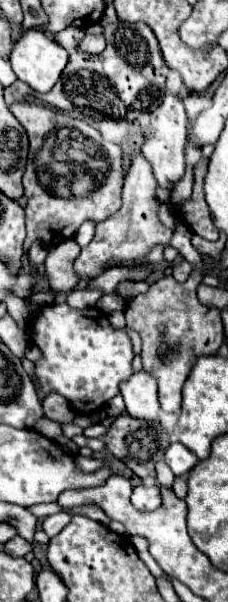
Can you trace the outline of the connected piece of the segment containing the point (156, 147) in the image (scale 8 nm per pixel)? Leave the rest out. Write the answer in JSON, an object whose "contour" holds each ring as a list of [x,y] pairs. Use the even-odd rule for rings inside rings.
{"contour":[[[168,93],[162,101],[162,105],[150,113],[150,125],[144,129],[144,157],[152,163],[154,177],[158,185],[170,189],[172,183],[176,183],[184,175],[184,145],[188,139],[188,117],[184,103],[178,95]]]}

